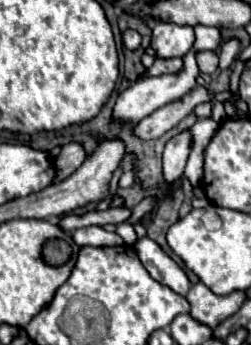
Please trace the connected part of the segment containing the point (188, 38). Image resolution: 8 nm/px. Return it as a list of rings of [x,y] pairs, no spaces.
[[[156,21],[152,29],[152,47],[158,57],[182,57],[194,43],[194,29],[190,25],[174,25],[170,21]]]

